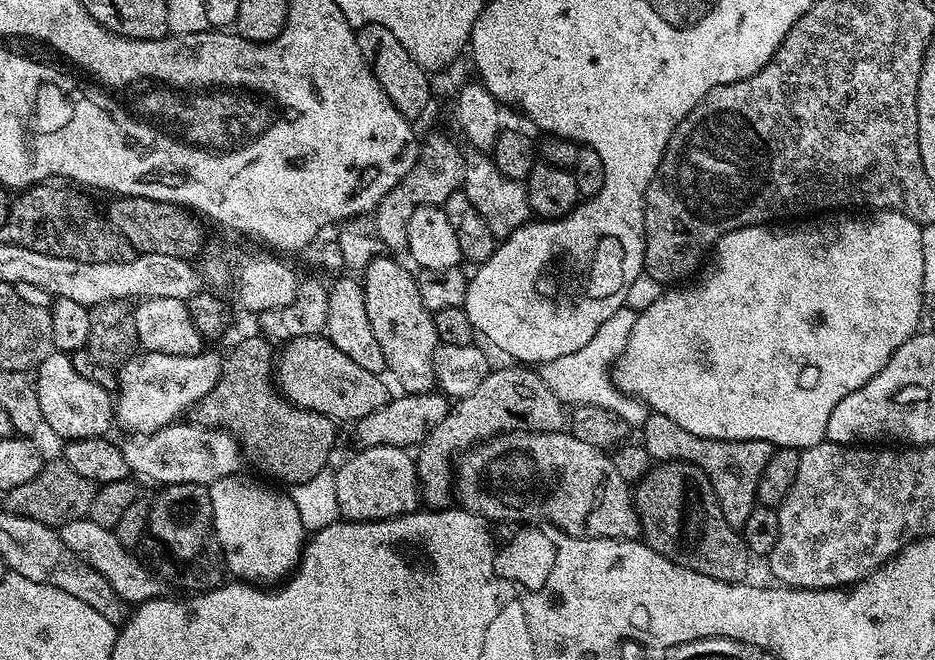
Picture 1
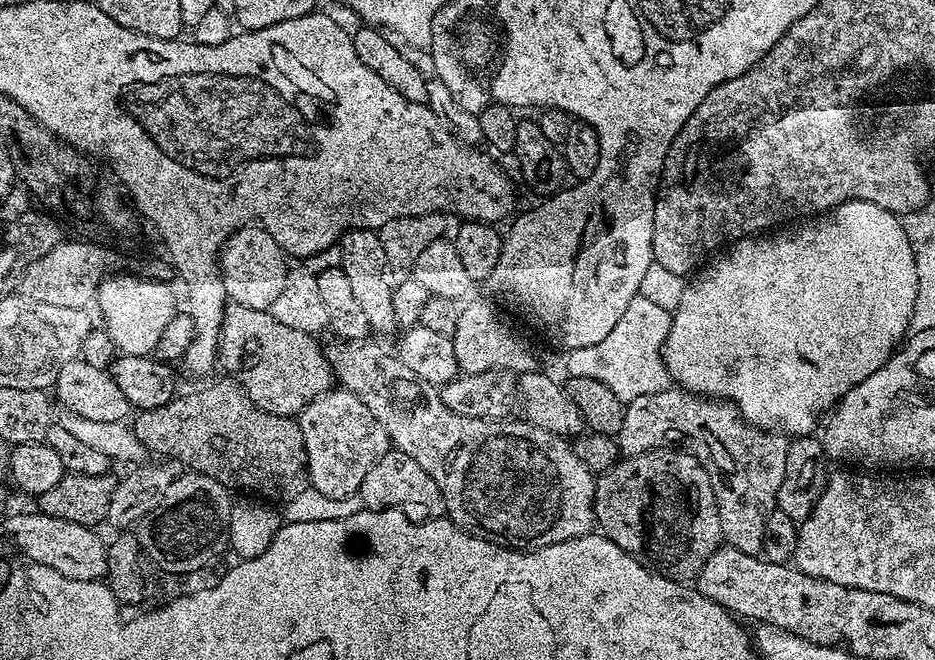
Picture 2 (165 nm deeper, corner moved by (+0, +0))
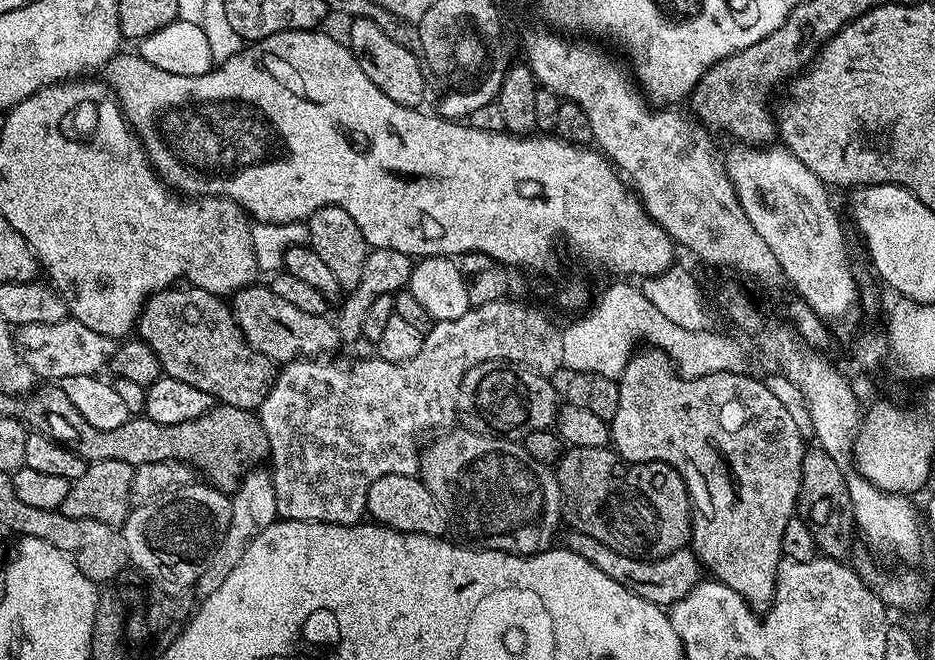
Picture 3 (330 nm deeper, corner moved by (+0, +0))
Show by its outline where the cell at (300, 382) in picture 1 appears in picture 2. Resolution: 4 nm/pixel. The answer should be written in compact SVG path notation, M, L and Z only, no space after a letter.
M229 303L221 322L218 360L229 377L244 388L254 406L272 415L295 417L305 408L314 395L312 389L312 371L316 363L322 360L322 348L316 345L317 337L311 332L294 330L294 326L282 326L271 311L250 310L241 304Z

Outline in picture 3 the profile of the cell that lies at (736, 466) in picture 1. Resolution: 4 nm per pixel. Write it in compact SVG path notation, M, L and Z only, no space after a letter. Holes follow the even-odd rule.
M644 346L644 347L641 347L641 348L640 348L640 349L639 349L639 350L636 350L636 351L634 351L634 352L633 352L633 354L632 354L632 356L631 356L631 357L630 357L630 358L629 358L629 362L628 362L628 365L626 365L626 367L625 367L625 370L624 370L624 372L623 372L623 373L621 373L621 375L620 375L620 376L619 376L619 379L618 379L618 383L619 383L619 385L620 385L620 389L619 389L619 390L618 390L618 414L614 414L614 418L613 418L613 419L612 419L612 421L611 421L611 422L610 422L610 444L611 444L611 447L612 447L612 448L613 448L613 449L614 449L614 450L615 450L615 451L616 451L616 452L617 452L617 453L618 453L618 454L619 454L619 456L621 456L621 457L622 457L622 459L623 459L623 460L629 460L629 462L631 462L631 463L632 463L632 464L645 464L645 463L646 463L646 462L662 462L662 463L663 463L663 464L668 464L668 465L669 465L669 466L671 466L671 468L676 468L676 469L678 469L678 470L679 470L679 471L680 471L680 477L682 477L682 479L684 479L684 482L685 482L685 484L686 484L686 488L687 488L687 494L688 494L688 496L689 496L689 497L690 497L690 498L691 498L691 500L692 500L692 506L693 506L693 509L694 509L694 512L695 512L695 516L694 516L694 517L693 517L693 519L692 519L692 539L691 539L691 541L690 541L690 548L691 548L691 550L692 550L692 551L693 551L693 552L694 552L694 553L695 553L695 555L696 555L696 556L697 556L697 560L699 560L699 561L700 561L700 563L701 563L701 565L704 565L704 566L705 566L705 569L706 569L706 570L707 570L707 571L708 571L708 569L709 569L709 570L710 570L710 571L711 571L711 572L712 572L712 573L713 573L713 574L714 574L714 575L715 575L715 576L713 576L713 577L714 577L714 578L715 578L715 579L716 579L716 580L717 580L717 581L718 581L718 582L719 582L719 583L722 583L722 584L724 584L724 585L728 585L728 586L730 586L730 588L731 588L731 589L732 589L732 590L734 590L734 591L735 591L735 592L736 592L736 593L738 593L738 594L739 594L739 595L740 595L740 596L741 596L741 597L743 597L743 598L744 598L744 600L745 600L745 601L747 601L747 603L748 603L748 605L749 605L749 607L750 607L750 608L752 608L752 610L753 610L753 611L754 611L754 612L756 612L756 613L758 613L758 614L762 614L762 613L765 613L765 612L766 612L766 611L767 611L767 610L768 610L768 609L769 609L769 608L771 608L771 603L772 603L772 601L773 601L773 599L774 599L774 597L775 597L775 593L776 593L776 578L777 578L777 570L778 570L778 569L779 569L779 568L780 568L780 561L782 561L782 559L783 559L783 558L784 558L784 555L783 555L783 552L782 552L782 550L781 550L781 542L782 542L782 535L783 535L783 531L784 531L784 530L786 530L786 525L787 525L787 523L788 523L788 522L790 522L790 521L791 521L791 520L792 520L792 519L795 519L795 516L796 516L796 513L797 513L797 510L798 510L798 509L797 509L797 506L796 506L796 504L797 504L797 496L798 496L798 494L799 494L799 493L800 493L800 488L801 488L801 470L802 470L802 458L803 458L803 457L804 457L804 453L805 453L805 451L806 451L806 440L805 440L805 437L803 437L803 436L802 436L802 434L801 434L801 431L800 431L800 430L798 430L798 426L797 426L797 425L795 425L795 421L794 421L794 418L793 418L793 417L791 417L791 415L790 415L790 410L787 410L787 409L786 409L786 407L787 407L787 405L786 405L786 404L783 404L783 403L782 403L782 402L781 402L781 401L779 401L779 399L778 399L778 396L777 396L777 395L776 395L776 394L774 394L774 393L773 393L773 392L772 392L772 391L770 391L770 390L769 390L769 388L768 388L768 386L767 386L767 383L766 383L766 382L765 382L765 381L763 381L763 380L758 380L758 379L754 379L754 378L750 378L750 377L749 377L749 376L748 376L748 375L742 375L742 374L732 374L732 373L728 373L728 372L722 372L722 373L716 373L716 374L707 374L707 376L706 376L706 377L700 377L700 378L694 378L694 379L693 379L693 380L687 380L687 379L686 379L686 378L685 378L685 377L682 377L682 376L680 376L680 373L678 373L678 372L677 372L677 368L676 368L676 367L675 367L675 365L674 365L674 364L673 364L673 362L672 362L672 360L671 360L671 359L670 359L670 358L669 358L669 356L668 356L668 355L667 355L667 353L665 353L665 352L662 352L662 351L660 351L660 350L659 350L659 349L657 349L657 348L656 348L656 347L649 347L649 346ZM710 428L713 428L713 429L716 429L716 430L717 430L717 431L721 431L721 430L722 430L722 429L724 429L724 428L728 428L728 432L740 432L740 436L744 436L744 434L748 434L748 436L744 436L744 440L740 440L740 438L738 438L738 436L728 436L728 438L730 438L730 440L726 440L726 442L718 442L718 444L722 444L722 446L730 446L730 448L728 448L728 454L730 454L730 456L736 456L736 458L734 458L734 460L732 460L732 462L736 462L736 466L734 466L734 470L736 470L736 472L740 472L740 475L739 475L739 477L738 477L738 479L739 479L739 482L740 482L740 494L739 494L739 505L738 505L738 506L737 506L737 505L736 505L736 504L728 504L728 500L732 500L732 498L731 498L731 496L732 496L732 492L716 492L716 490L728 490L728 488L730 488L730 486L722 486L722 488L719 488L719 486L718 486L718 485L717 485L717 484L714 484L714 492L712 492L712 484L710 484L710 482L712 482L712 479L711 479L711 478L710 478L710 477L711 477L711 476L714 476L714 472L716 472L716 470L718 470L718 468L712 468L712 460L708 460L708 450L706 450L706 448L704 448L704 440L690 440L690 438L708 438L708 436L706 436L706 432L708 432L708 431L709 431L709 430L710 430ZM690 452L694 452L694 454L700 454L700 460L696 460L696 462L690 462L690 460L688 460L688 454L690 454Z

